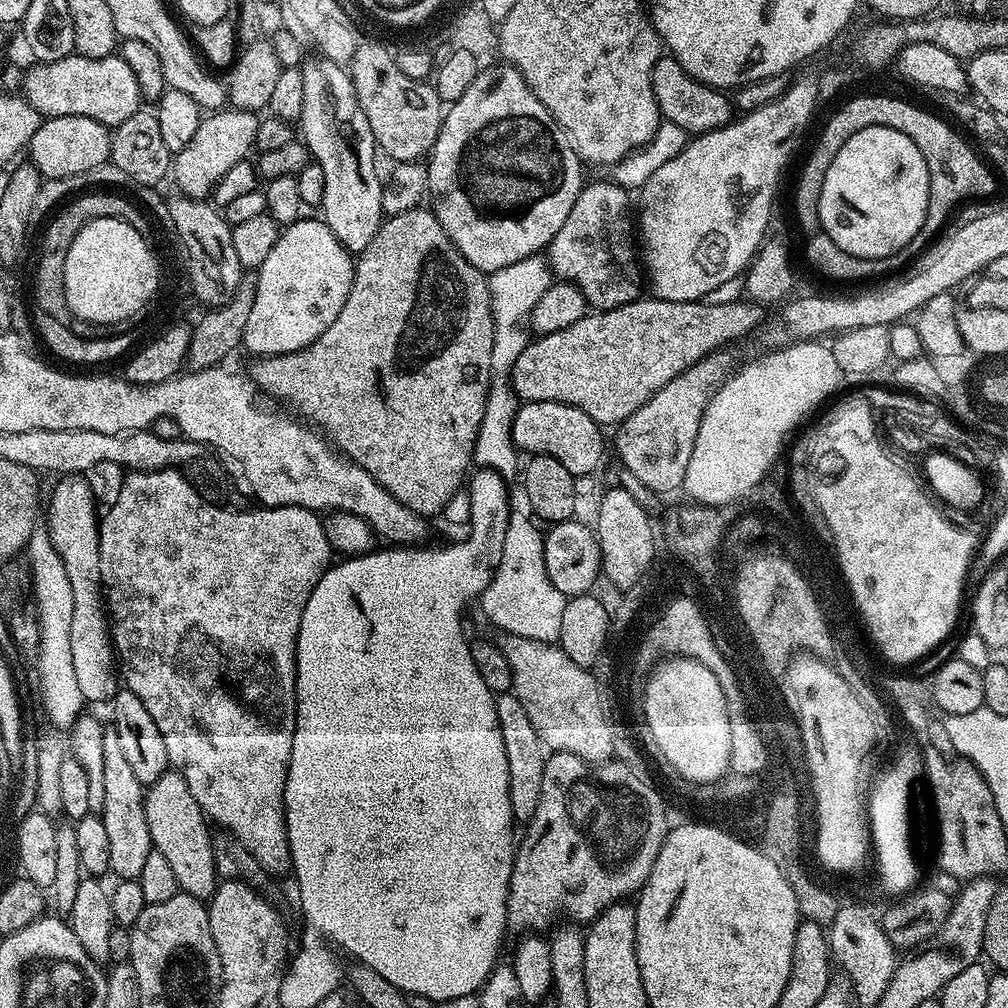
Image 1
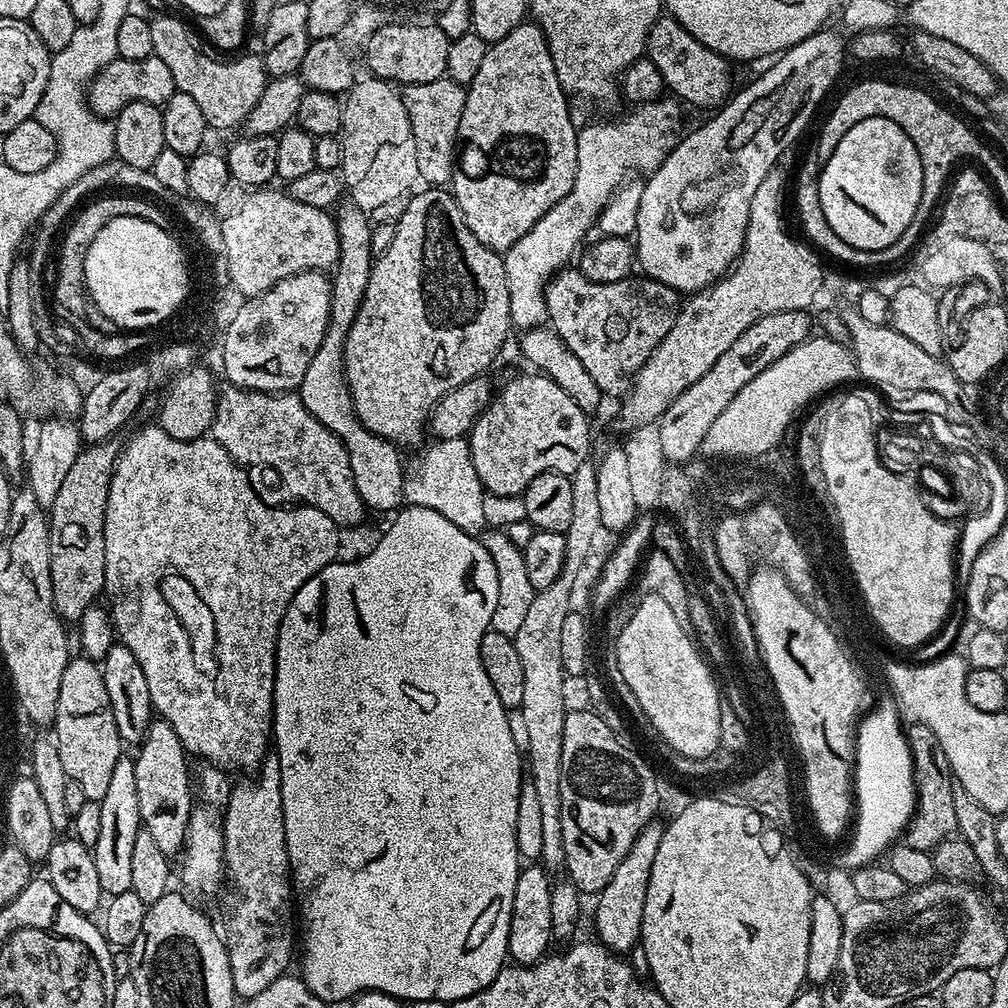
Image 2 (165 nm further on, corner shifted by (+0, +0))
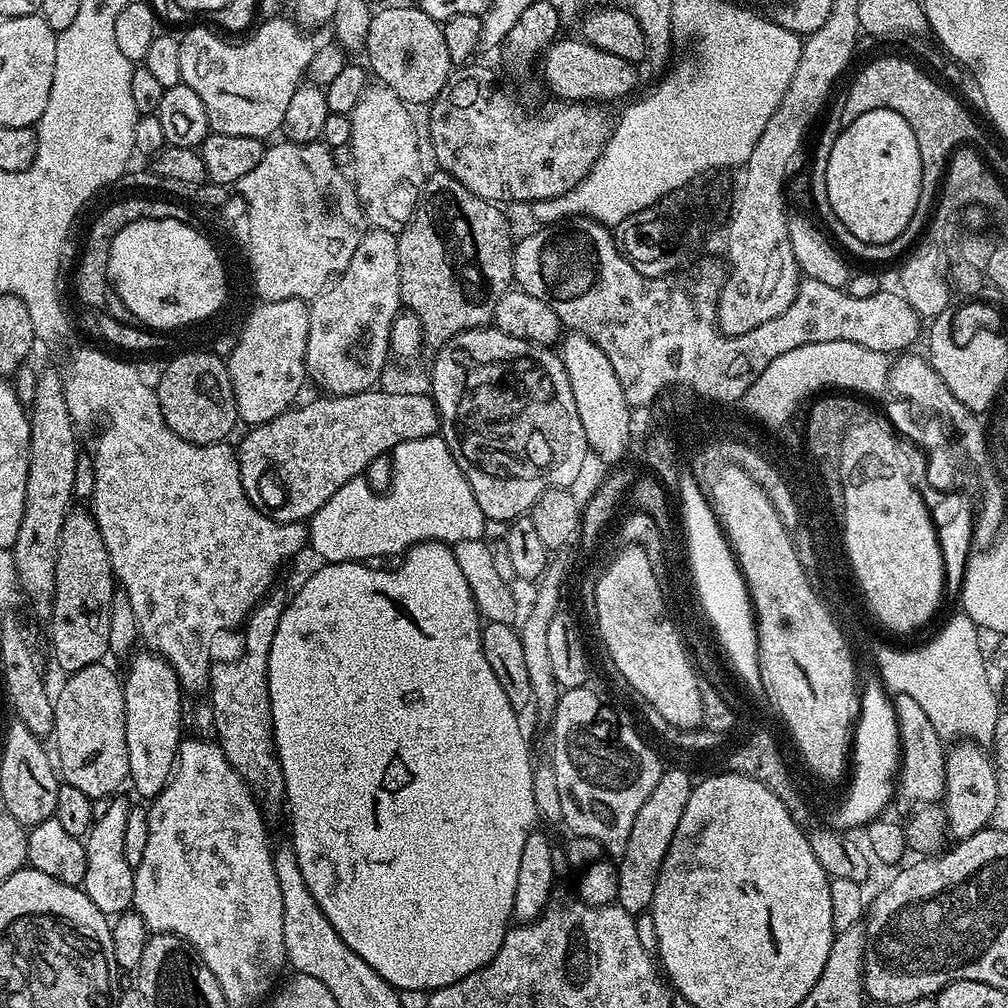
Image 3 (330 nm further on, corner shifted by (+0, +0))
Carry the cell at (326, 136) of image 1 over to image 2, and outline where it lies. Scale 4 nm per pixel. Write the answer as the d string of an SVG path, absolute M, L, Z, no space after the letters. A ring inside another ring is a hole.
M347 206L335 217L338 230L338 246L340 258L331 273L332 293L330 294L330 318L328 329L322 338L322 346L318 346L318 354L310 358L310 366L306 366L306 374L302 374L302 382L298 395L302 406L326 426L344 444L350 458L350 474L354 474L354 486L358 486L358 498L362 498L365 509L376 512L395 513L405 507L404 481L406 471L400 461L401 449L391 444L386 438L366 430L362 422L356 419L354 402L350 398L348 383L344 377L344 343L346 334L354 322L360 309L360 303L366 292L366 282L370 282L374 253L371 246L372 229L369 218L355 206Z

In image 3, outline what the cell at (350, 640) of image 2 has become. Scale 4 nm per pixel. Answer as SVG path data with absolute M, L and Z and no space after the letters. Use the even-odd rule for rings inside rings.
M422 540L403 553L400 562L401 564L397 568L392 568L389 572L383 572L382 569L376 568L380 566L369 566L364 562L325 563L320 566L324 568L318 569L297 590L296 597L293 600L291 597L285 603L282 618L278 618L278 630L274 630L274 642L270 642L270 654L268 655L268 697L272 711L272 738L276 742L276 757L280 760L284 775L286 809L288 808L289 814L292 815L290 843L296 855L298 870L302 870L302 878L306 878L306 886L310 886L310 894L314 896L318 906L326 914L330 926L334 926L334 930L338 930L342 942L346 942L346 946L350 946L350 950L359 954L383 980L397 990L422 990L431 994L442 986L450 986L454 982L466 978L466 974L474 974L474 970L488 967L494 954L498 954L504 941L504 933L508 931L510 921L513 919L514 890L518 886L518 862L522 862L522 846L526 846L528 833L537 827L538 815L534 800L534 786L532 785L534 761L532 762L532 756L528 753L524 732L520 729L522 721L510 706L506 694L502 694L502 686L498 686L498 678L494 678L494 670L490 670L490 662L486 662L486 654L482 654L482 638L480 637L482 617L480 611L476 609L474 594L470 590L470 582L466 582L466 574L462 574L462 569L458 566L455 551L449 545L439 544L436 540Z

